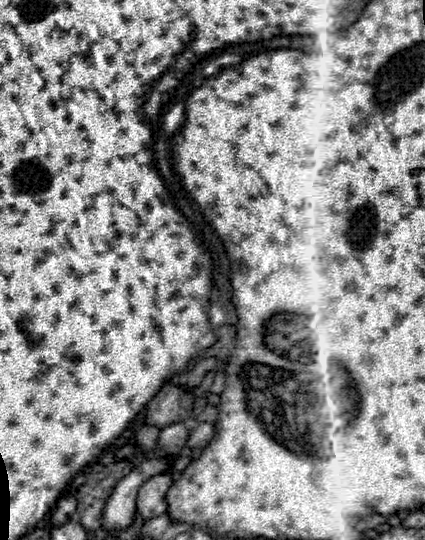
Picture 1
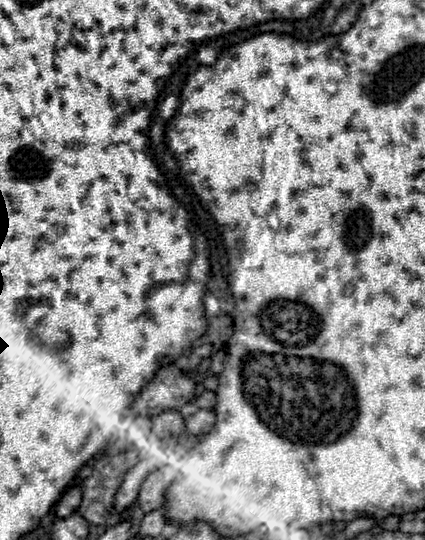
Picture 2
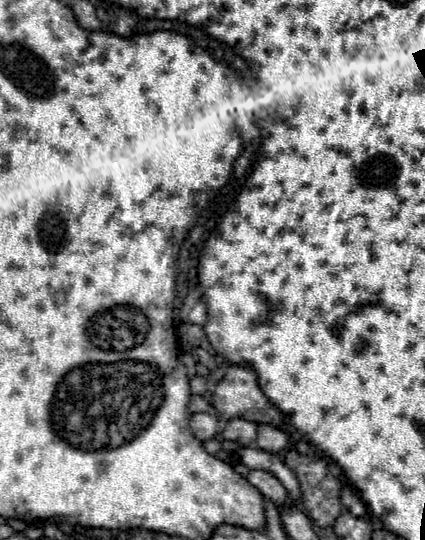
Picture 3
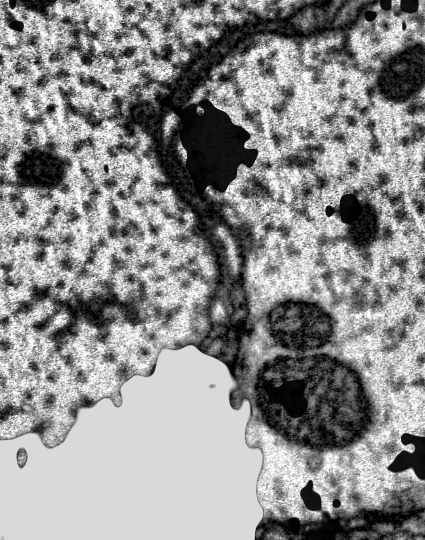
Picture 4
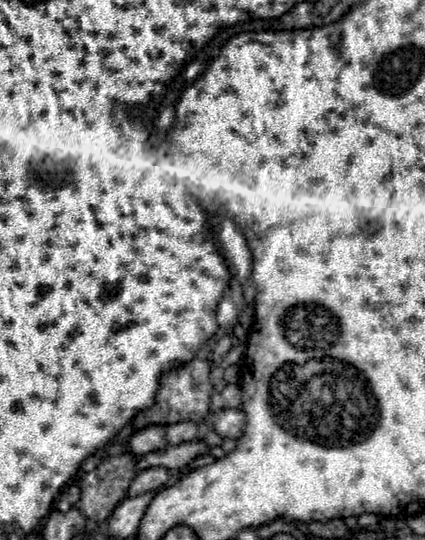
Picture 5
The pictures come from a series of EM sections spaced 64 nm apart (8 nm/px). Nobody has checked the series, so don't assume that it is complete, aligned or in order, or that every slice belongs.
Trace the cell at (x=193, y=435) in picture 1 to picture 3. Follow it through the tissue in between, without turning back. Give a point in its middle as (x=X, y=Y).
(x=204, y=425)

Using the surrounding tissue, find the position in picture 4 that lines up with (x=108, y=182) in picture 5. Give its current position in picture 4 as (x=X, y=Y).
(x=101, y=183)

